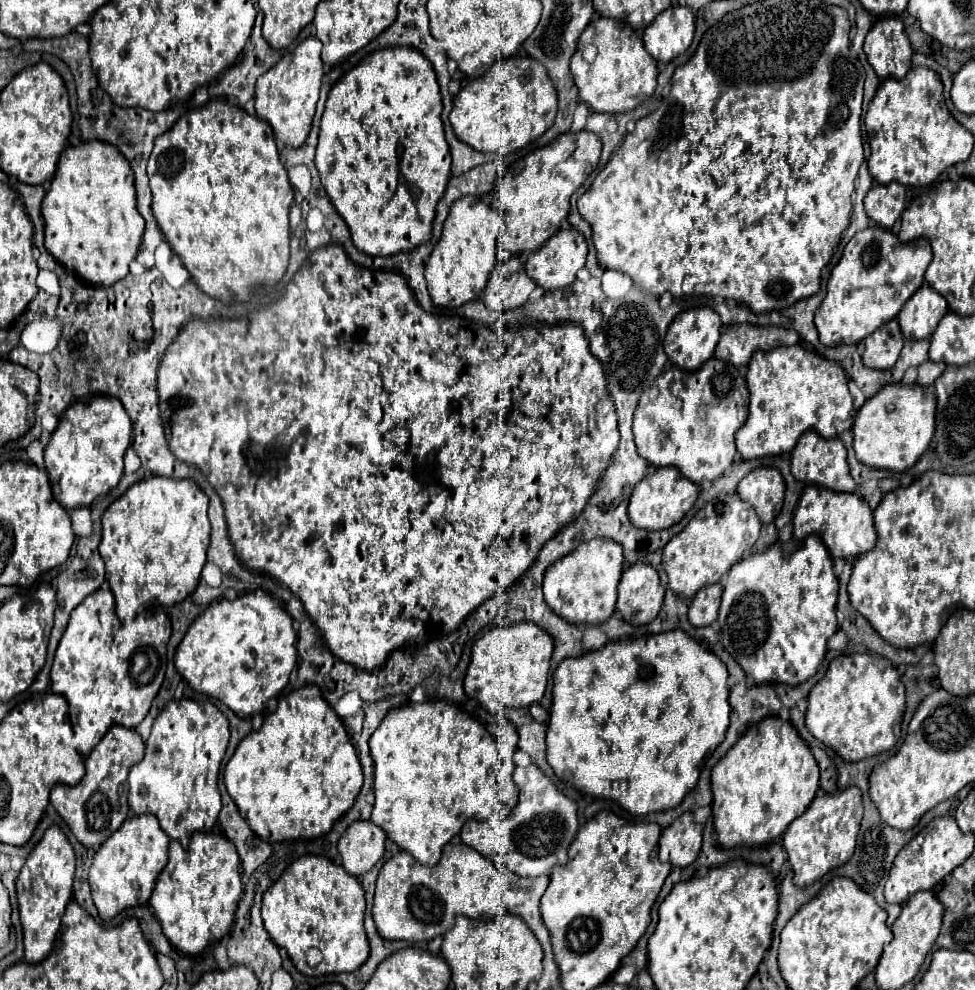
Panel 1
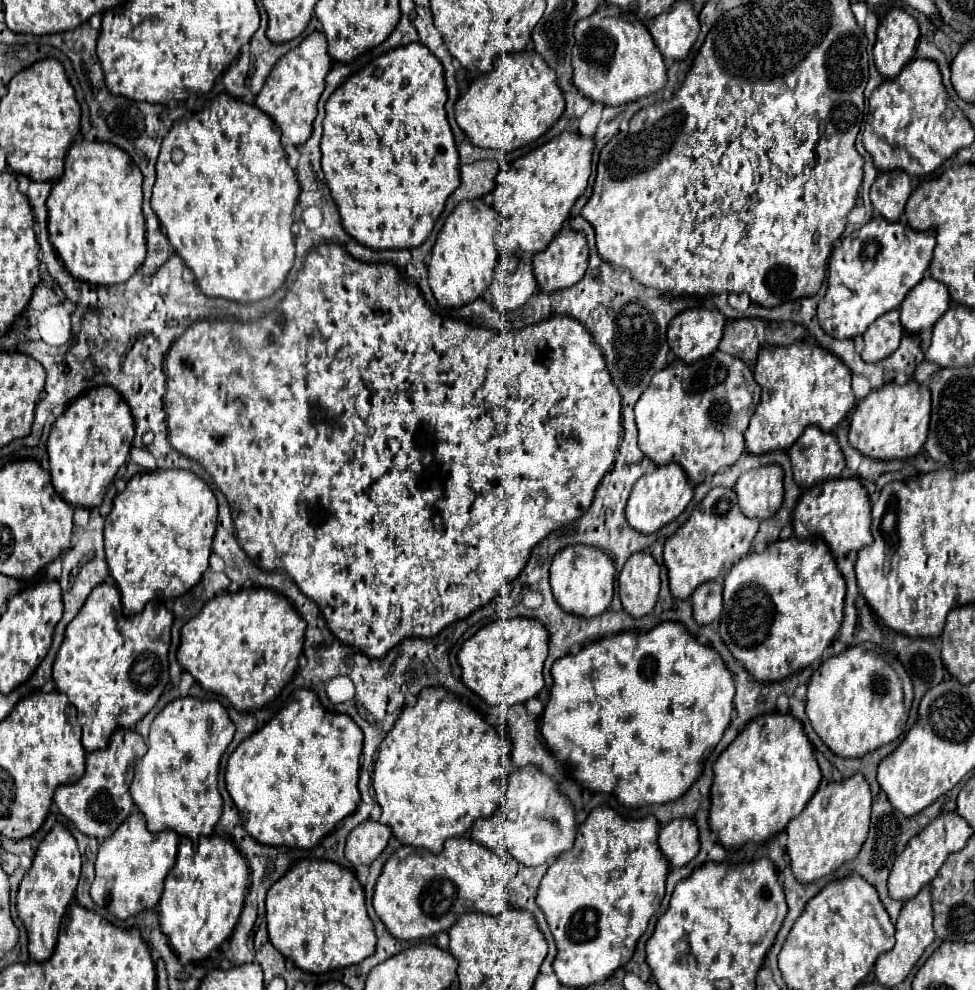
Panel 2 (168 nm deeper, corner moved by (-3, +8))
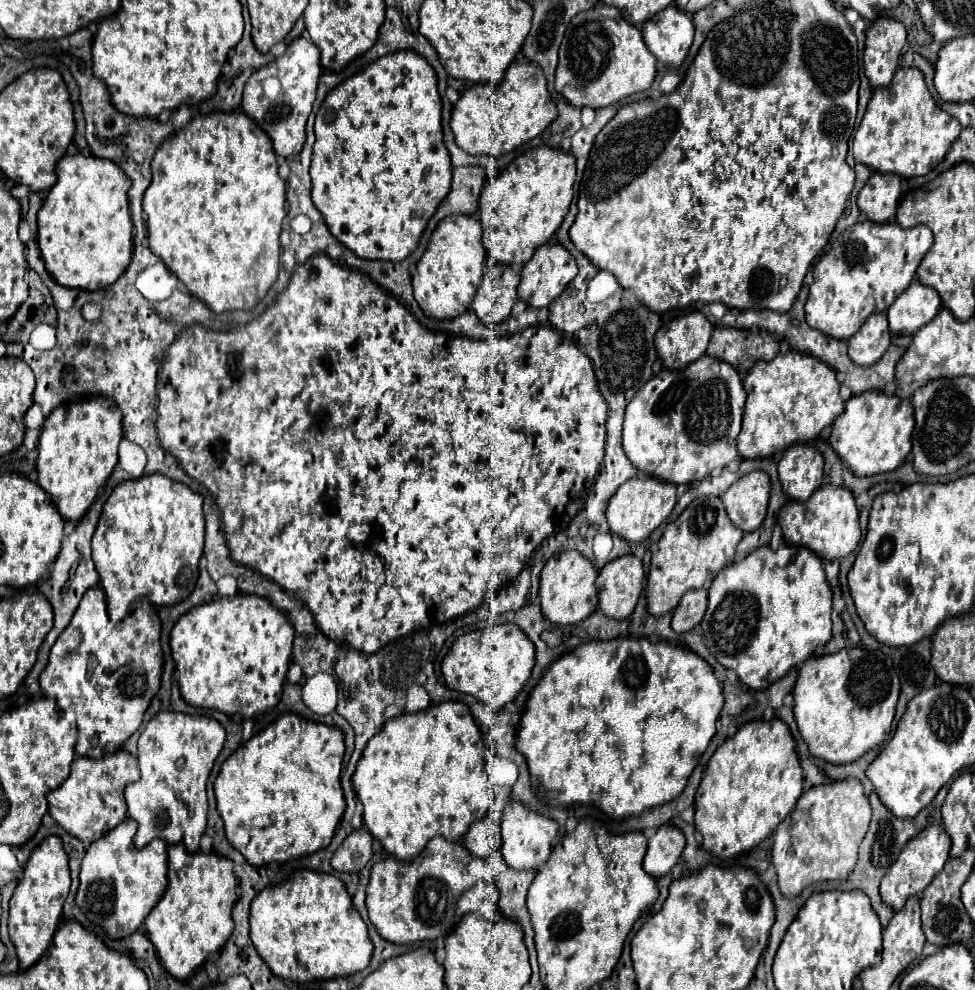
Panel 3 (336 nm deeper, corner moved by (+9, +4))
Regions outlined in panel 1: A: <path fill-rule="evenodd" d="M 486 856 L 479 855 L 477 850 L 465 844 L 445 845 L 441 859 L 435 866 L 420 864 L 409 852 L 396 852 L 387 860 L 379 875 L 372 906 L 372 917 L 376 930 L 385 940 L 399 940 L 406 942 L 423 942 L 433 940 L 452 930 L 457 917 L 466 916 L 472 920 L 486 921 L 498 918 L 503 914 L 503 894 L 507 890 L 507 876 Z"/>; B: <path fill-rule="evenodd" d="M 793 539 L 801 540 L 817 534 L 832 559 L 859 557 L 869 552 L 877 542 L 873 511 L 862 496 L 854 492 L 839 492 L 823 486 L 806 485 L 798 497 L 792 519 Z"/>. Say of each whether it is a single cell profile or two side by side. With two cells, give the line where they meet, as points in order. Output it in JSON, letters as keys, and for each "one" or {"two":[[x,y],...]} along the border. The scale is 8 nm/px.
{"A":"one","B":"one"}

